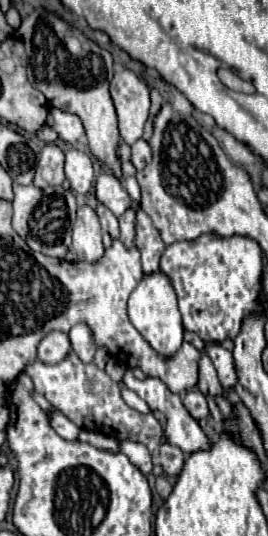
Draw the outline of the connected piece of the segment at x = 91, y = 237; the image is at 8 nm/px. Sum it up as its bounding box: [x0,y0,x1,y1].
[72,206,104,264]

